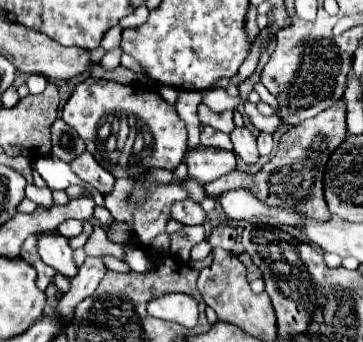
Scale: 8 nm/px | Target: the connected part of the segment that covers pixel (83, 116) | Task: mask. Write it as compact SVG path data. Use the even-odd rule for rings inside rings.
M86 78L84 82L76 84L74 92L64 104L62 120L78 132L78 136L86 142L86 150L96 158L96 162L116 178L132 178L148 168L174 170L186 154L184 122L178 118L176 110L164 98L160 98L158 92L148 88L144 88L142 92L138 86L124 86L118 82ZM120 116L132 116L132 126L138 126L138 132L144 138L142 152L136 154L132 150L132 158L122 158L122 160L110 156L110 152L118 152L114 126L118 126Z

